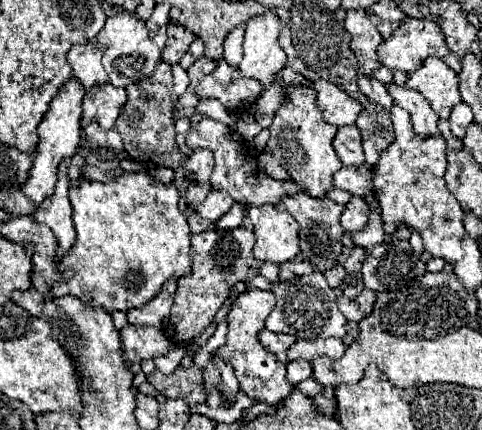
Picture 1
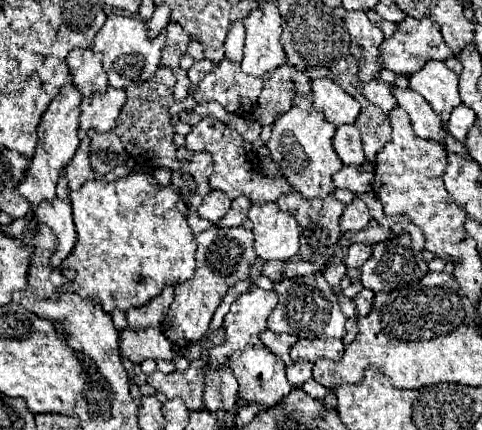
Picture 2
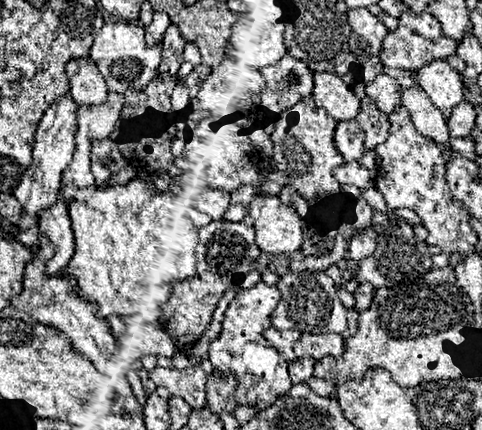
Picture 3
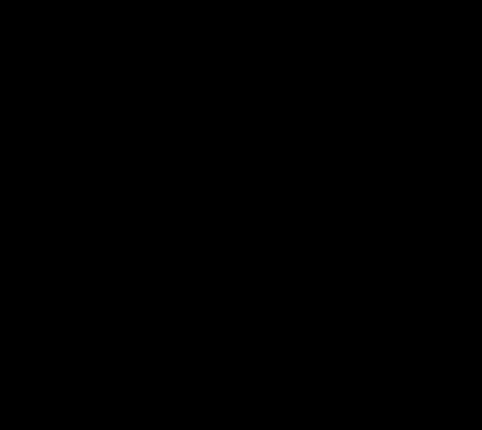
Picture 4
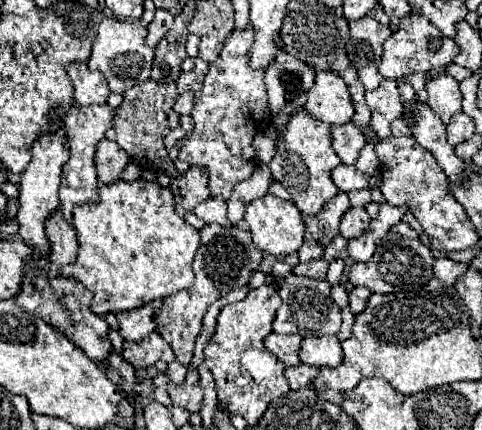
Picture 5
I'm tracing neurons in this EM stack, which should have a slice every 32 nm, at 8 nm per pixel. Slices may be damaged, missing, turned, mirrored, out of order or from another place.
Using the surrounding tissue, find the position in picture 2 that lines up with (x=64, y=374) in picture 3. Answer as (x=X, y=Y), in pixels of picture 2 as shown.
(x=66, y=369)

